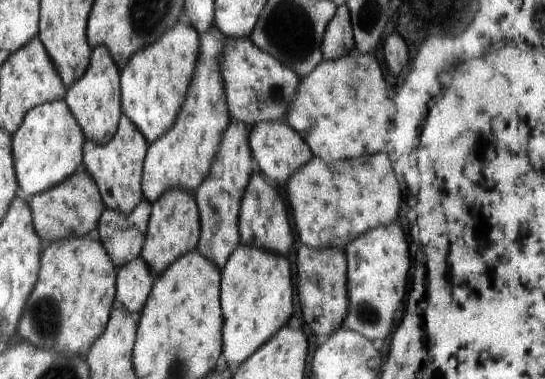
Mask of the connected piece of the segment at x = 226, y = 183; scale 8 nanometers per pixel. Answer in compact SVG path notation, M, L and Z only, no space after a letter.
M230 120L226 131L222 133L220 149L210 165L208 177L200 183L200 187L194 193L201 229L196 250L206 259L214 261L220 269L240 243L238 227L240 203L251 175L256 169L248 138L246 125Z

